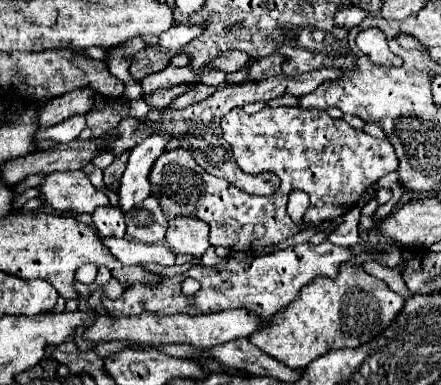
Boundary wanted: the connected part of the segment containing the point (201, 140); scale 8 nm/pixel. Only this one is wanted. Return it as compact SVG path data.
M322 68L322 70L316 70L316 72L310 72L310 74L300 74L298 78L286 78L284 74L280 76L272 76L272 78L266 78L266 80L250 80L246 84L240 84L240 86L226 86L226 88L220 88L216 90L210 98L202 100L202 102L196 102L192 106L186 106L182 110L174 110L174 108L150 108L150 112L140 118L140 122L144 122L146 126L152 126L152 134L160 134L160 132L168 132L172 134L172 138L178 138L180 140L180 146L186 148L194 160L206 168L206 172L214 174L214 176L220 176L220 178L226 178L230 180L236 188L240 190L246 190L250 194L258 194L258 196L268 196L274 192L274 188L278 186L279 179L277 176L270 176L270 174L258 174L256 176L248 176L248 174L242 172L236 162L234 162L234 156L230 152L228 146L220 146L220 142L216 138L212 138L212 134L216 136L216 122L222 120L222 116L226 112L230 112L232 108L236 106L244 106L244 104L250 104L250 102L268 102L276 96L284 96L284 94L292 94L292 96L304 96L304 94L310 94L314 88L318 88L318 84L326 82L326 80L336 80L340 76L340 70L334 70L334 68Z

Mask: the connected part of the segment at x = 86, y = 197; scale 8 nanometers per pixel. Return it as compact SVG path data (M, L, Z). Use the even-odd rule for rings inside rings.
M82 170L52 172L40 186L40 198L58 212L92 214L98 206L108 204L104 190L94 188Z

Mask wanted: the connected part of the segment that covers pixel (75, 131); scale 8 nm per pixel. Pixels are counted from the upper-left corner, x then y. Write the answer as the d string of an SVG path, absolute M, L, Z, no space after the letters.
M72 116L68 120L64 120L62 124L56 124L54 128L48 128L44 130L42 138L50 138L54 142L60 142L60 144L66 144L66 142L72 142L74 138L80 136L80 132L86 128L86 118L84 116Z

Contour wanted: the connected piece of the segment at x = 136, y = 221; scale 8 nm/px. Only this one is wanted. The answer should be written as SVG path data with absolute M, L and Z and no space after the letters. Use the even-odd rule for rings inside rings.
M156 196L146 198L144 202L136 204L132 210L124 214L126 218L126 236L140 244L156 244L164 240L168 218L162 212L162 206L158 204Z

